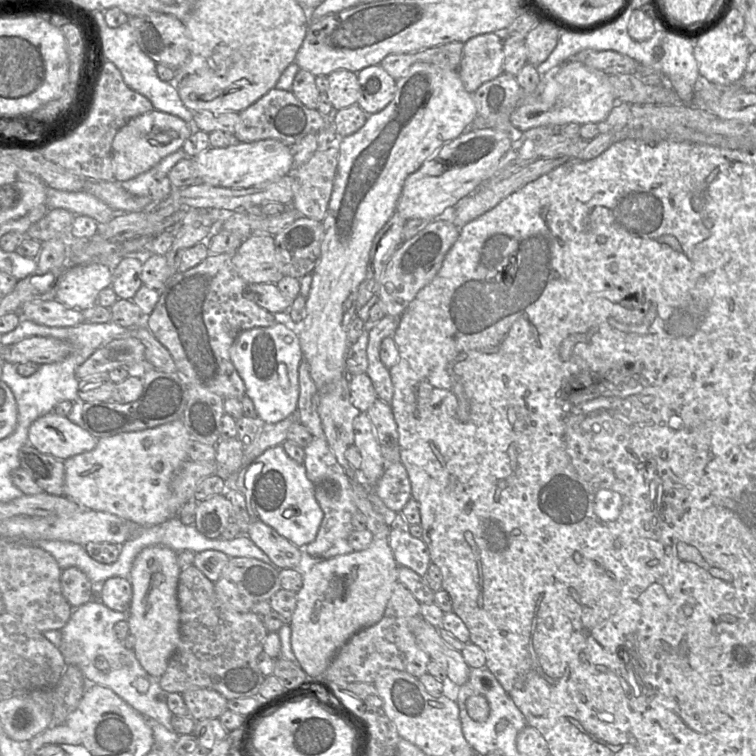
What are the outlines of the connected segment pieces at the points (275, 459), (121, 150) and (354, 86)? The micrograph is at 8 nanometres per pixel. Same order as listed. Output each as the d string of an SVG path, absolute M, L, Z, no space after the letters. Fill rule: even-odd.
M282 445L268 448L243 465L227 483L244 495L253 518L269 525L289 542L304 548L315 540L323 520L323 511L314 496L314 486L305 467L290 458Z
M153 109L129 120L116 134L112 143L114 180L123 182L130 180L157 165L164 157L182 148L184 141L195 130L181 118Z
M336 70L328 75L329 89L326 93L334 109L341 110L357 104L360 85L358 74L349 70Z

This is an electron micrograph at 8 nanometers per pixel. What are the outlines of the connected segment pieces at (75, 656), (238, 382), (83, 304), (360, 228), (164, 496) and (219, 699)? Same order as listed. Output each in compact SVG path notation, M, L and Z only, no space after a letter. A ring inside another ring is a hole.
M92 599L74 608L70 619L60 630L61 642L58 646L67 665L80 668L89 684L100 684L110 688L147 720L154 720L172 730L171 719L174 714L167 704L167 694L160 686L159 679L150 675L139 663L133 650L123 646L117 638L114 626L127 618L127 613L108 608L100 600Z
M209 254L195 267L177 272L167 283L153 311L146 317L145 325L155 338L169 351L178 374L187 384L202 386L222 398L241 398L246 395L243 379L230 358L230 348L237 336L249 329L268 327L276 322L274 315L258 306L244 295L248 283L237 273L231 254Z
M100 263L68 268L58 279L55 300L83 310L96 304L98 293L112 284L112 266Z
M416 62L396 82L393 100L380 112L370 114L364 126L337 143L339 158L333 191L322 225L324 238L321 255L311 274L312 283L306 298L306 315L299 336L303 360L309 366L311 379L319 393L329 391L341 378L348 376L345 368L350 347L347 329L357 313L357 294L371 262L373 239L396 211L396 204L407 177L420 168L442 145L456 139L478 116L476 104L457 70Z
M180 419L155 428L100 438L91 451L64 461L64 495L82 507L117 515L139 526L161 524L177 517L170 484L173 473L188 459L190 440Z
M199 688L182 693L188 708L189 716L195 721L203 719L219 719L226 711L228 700L217 691Z

